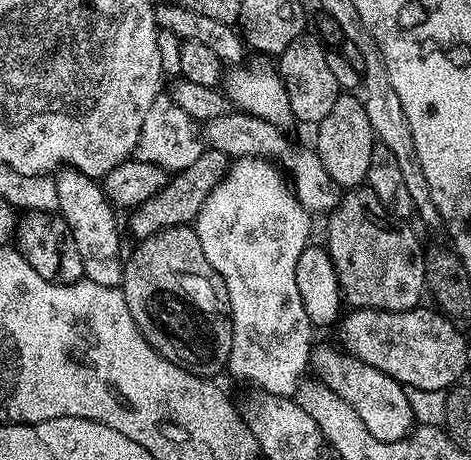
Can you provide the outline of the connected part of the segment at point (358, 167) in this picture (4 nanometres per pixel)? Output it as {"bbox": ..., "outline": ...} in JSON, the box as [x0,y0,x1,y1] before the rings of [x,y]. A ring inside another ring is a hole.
{"bbox":[313,94,377,189],"outline":[[[339,94],[337,101],[333,101],[333,109],[329,109],[329,114],[318,123],[317,131],[319,136],[316,137],[313,147],[332,180],[343,189],[360,186],[369,173],[369,161],[373,157],[377,142],[373,125],[369,125],[369,113],[362,98],[358,94]]]}

